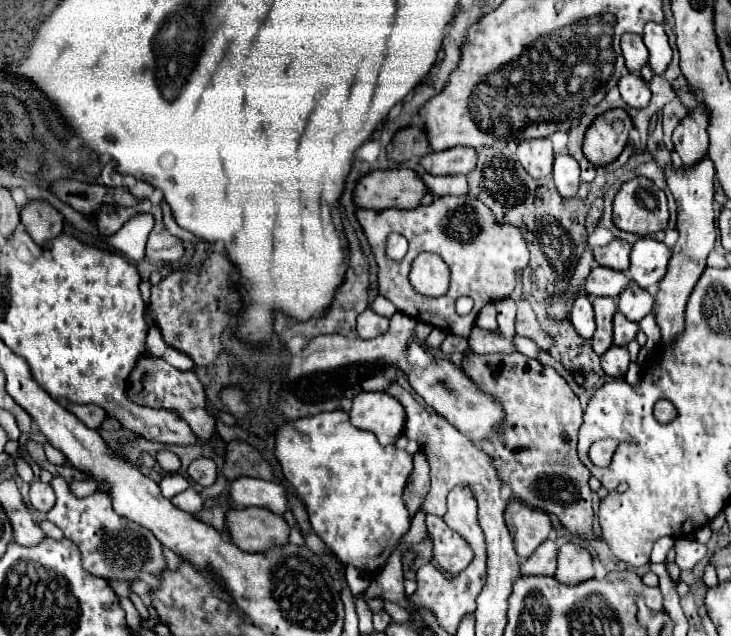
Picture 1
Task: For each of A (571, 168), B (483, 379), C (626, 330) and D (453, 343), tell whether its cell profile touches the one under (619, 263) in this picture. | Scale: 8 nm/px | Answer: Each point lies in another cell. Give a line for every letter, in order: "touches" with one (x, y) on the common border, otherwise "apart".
A: apart
B: apart
C: apart
D: apart

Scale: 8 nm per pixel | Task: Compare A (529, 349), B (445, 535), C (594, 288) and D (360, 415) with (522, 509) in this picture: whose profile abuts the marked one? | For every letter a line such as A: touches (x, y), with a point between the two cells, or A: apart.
A: apart
B: apart
C: apart
D: apart

